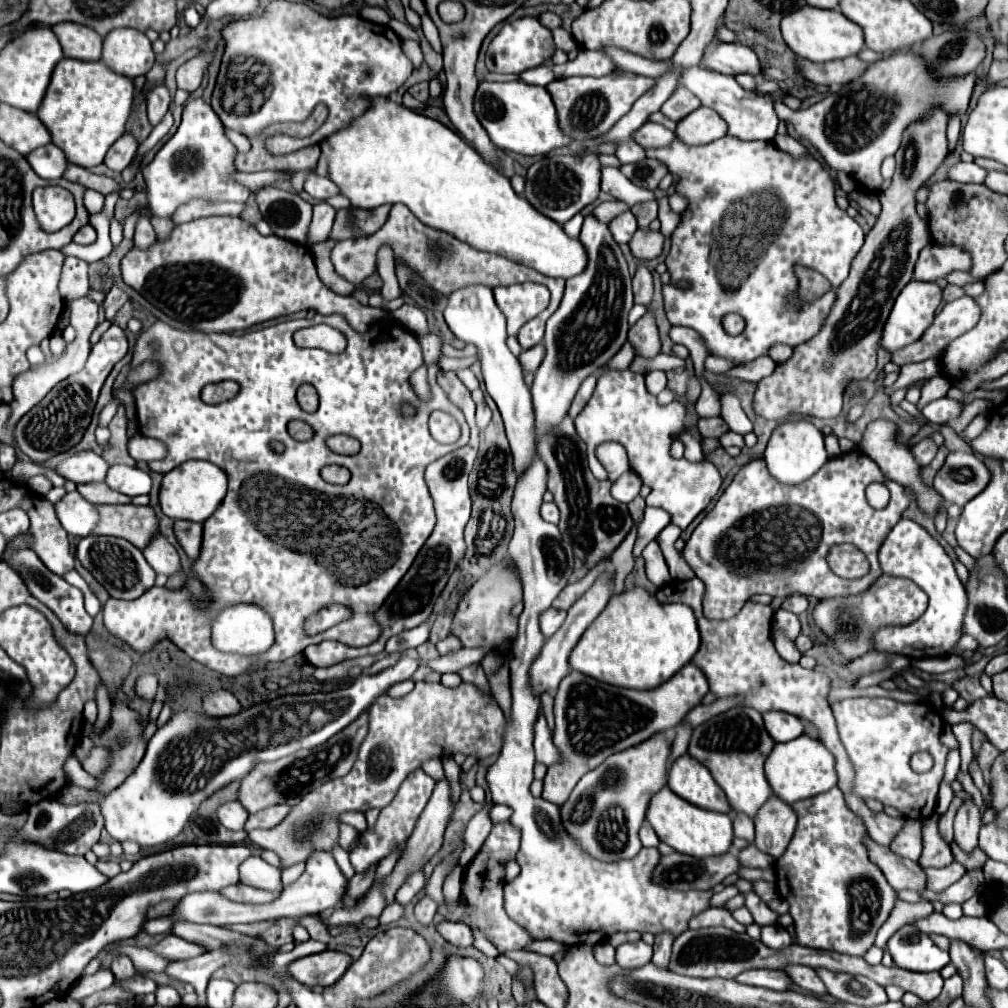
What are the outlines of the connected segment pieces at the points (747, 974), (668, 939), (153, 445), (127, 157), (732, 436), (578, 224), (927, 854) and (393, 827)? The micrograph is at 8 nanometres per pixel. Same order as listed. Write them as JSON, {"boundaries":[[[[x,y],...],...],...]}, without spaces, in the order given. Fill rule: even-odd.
{"boundaries":[[[[745,970],[735,978],[741,984],[761,986],[769,990],[787,990],[789,984],[789,976],[783,970]]],[[[661,932],[655,936],[655,954],[653,954],[653,964],[667,968],[669,964],[669,956],[671,956],[671,944],[673,944],[673,936],[669,932]]],[[[136,433],[128,441],[128,452],[133,460],[141,462],[151,462],[151,460],[161,460],[167,454],[167,448],[161,440],[147,438],[141,433]]],[[[123,134],[111,148],[109,148],[109,152],[107,152],[107,156],[105,156],[105,164],[111,168],[111,170],[115,170],[115,172],[121,172],[121,170],[125,170],[129,164],[131,164],[131,160],[133,160],[133,156],[135,156],[135,152],[137,152],[137,140],[133,138],[133,134]]],[[[727,432],[727,436],[721,436],[721,446],[727,448],[727,446],[737,446],[737,448],[745,448],[745,442],[743,442],[743,436],[741,434],[735,434],[735,432]]],[[[578,213],[573,216],[569,222],[565,222],[565,224],[563,224],[563,230],[565,230],[565,232],[569,232],[569,236],[571,236],[571,238],[579,238],[579,232],[581,232],[583,222],[583,214]]],[[[939,814],[923,822],[923,854],[919,858],[919,864],[923,868],[945,868],[953,862],[949,844],[939,836],[937,820],[939,820]]],[[[420,768],[407,776],[401,784],[401,788],[397,790],[395,798],[391,800],[391,804],[387,804],[381,810],[375,826],[367,828],[365,834],[361,836],[361,846],[351,850],[349,858],[351,858],[351,864],[353,864],[357,874],[363,874],[371,866],[377,866],[385,856],[395,854],[395,852],[403,852],[407,848],[407,840],[413,834],[415,822],[417,822],[419,814],[423,812],[423,808],[425,808],[425,804],[427,804],[427,800],[429,800],[434,787],[435,781]]]]}

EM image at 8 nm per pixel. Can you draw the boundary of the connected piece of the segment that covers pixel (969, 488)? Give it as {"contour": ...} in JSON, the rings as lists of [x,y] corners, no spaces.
{"contour":[[[951,452],[937,472],[933,488],[945,502],[965,506],[975,498],[991,480],[989,468],[975,458],[973,452]]]}

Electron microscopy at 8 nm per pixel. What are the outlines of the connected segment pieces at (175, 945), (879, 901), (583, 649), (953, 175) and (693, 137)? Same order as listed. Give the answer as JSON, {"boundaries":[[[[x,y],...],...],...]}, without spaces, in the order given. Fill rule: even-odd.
{"boundaries":[[[[175,934],[165,936],[161,942],[151,946],[151,950],[155,954],[159,954],[161,958],[165,958],[165,960],[187,960],[187,958],[193,958],[193,956],[199,956],[199,954],[205,952],[203,946],[191,944],[187,940],[181,940]]],[[[831,788],[825,794],[799,800],[793,804],[793,808],[799,818],[797,830],[785,854],[775,862],[775,874],[779,898],[789,904],[789,914],[795,920],[797,944],[819,950],[835,950],[851,956],[863,956],[873,946],[879,926],[889,918],[899,898],[881,874],[881,868],[877,868],[869,860],[869,852],[865,846],[865,822],[861,822],[861,818],[847,808],[843,792],[839,788]]],[[[643,588],[611,596],[605,610],[585,630],[569,656],[573,670],[619,688],[653,690],[675,676],[699,650],[699,628],[685,604],[659,604]]],[[[957,162],[947,170],[947,178],[955,182],[975,182],[981,184],[987,176],[987,170],[977,166],[975,162]]],[[[701,106],[697,108],[697,112],[691,112],[677,124],[675,134],[685,144],[699,146],[723,138],[727,134],[727,124],[715,110]]]]}

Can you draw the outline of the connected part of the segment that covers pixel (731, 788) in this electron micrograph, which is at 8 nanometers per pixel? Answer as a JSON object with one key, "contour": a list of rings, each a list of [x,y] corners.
{"contour":[[[735,706],[693,730],[689,754],[697,758],[703,766],[707,766],[715,782],[727,794],[731,810],[755,818],[759,808],[773,796],[773,790],[763,770],[763,764],[771,754],[773,746],[775,740],[769,736],[761,714],[753,708]]]}

